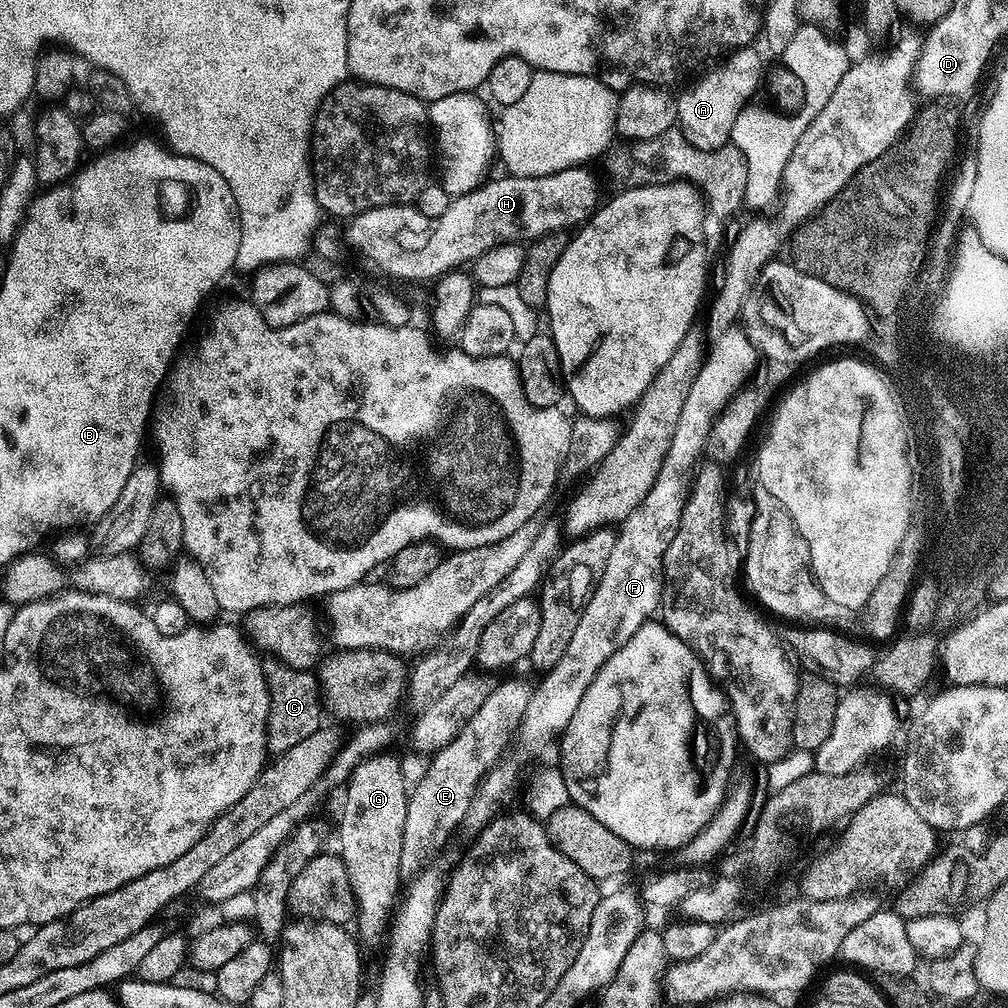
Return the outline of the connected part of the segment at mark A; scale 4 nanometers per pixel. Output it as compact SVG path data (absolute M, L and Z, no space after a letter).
M755 47L740 48L737 55L729 55L722 63L715 65L708 74L703 73L700 79L694 86L679 93L676 103L677 127L680 128L684 138L696 149L702 151L714 151L719 149L731 139L734 121L741 110L747 107L747 104L755 97L757 88L759 87L759 78L762 69L760 65L764 61L763 55L755 52Z

